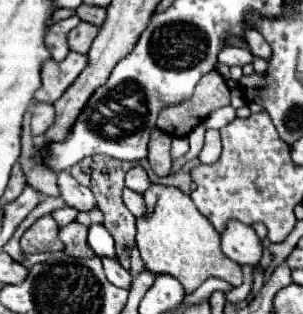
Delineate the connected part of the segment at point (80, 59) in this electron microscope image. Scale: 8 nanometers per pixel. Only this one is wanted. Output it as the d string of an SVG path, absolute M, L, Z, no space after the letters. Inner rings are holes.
M69 52L65 62L55 62L53 58L45 60L41 66L41 88L35 92L35 102L55 102L63 92L73 84L73 80L87 66L87 56Z

